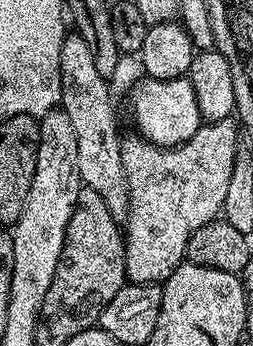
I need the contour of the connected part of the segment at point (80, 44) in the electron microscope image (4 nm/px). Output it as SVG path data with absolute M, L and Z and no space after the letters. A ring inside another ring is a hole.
M66 35L63 50L59 50L59 59L59 74L62 75L59 104L75 129L76 153L79 154L79 174L82 185L95 190L95 194L99 194L99 198L103 198L107 210L111 210L111 218L115 218L118 222L124 221L125 215L129 213L129 191L127 190L127 174L123 174L122 133L117 132L117 112L113 109L113 96L109 93L110 81L103 74L99 74L95 61L91 58L91 50L88 48L87 42L83 42L81 36Z

